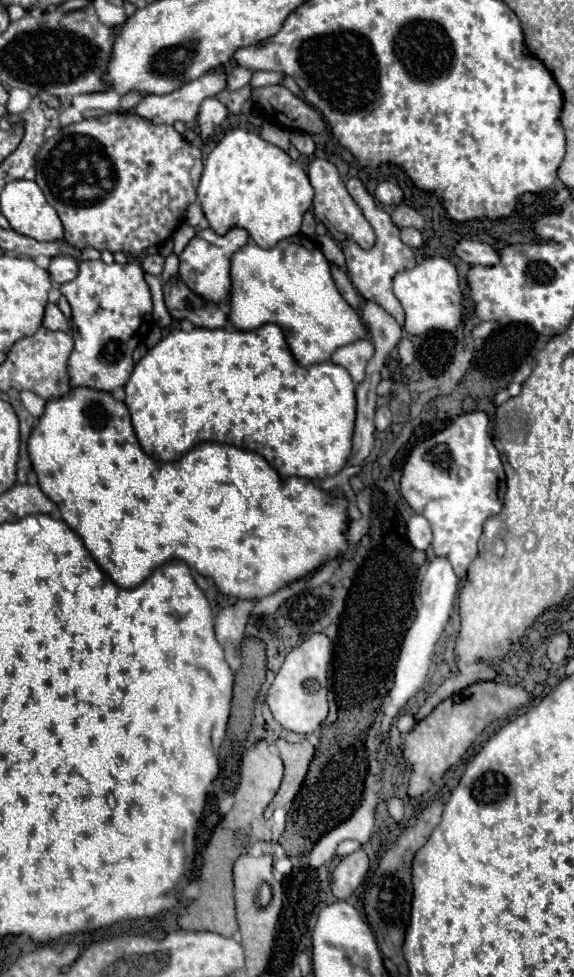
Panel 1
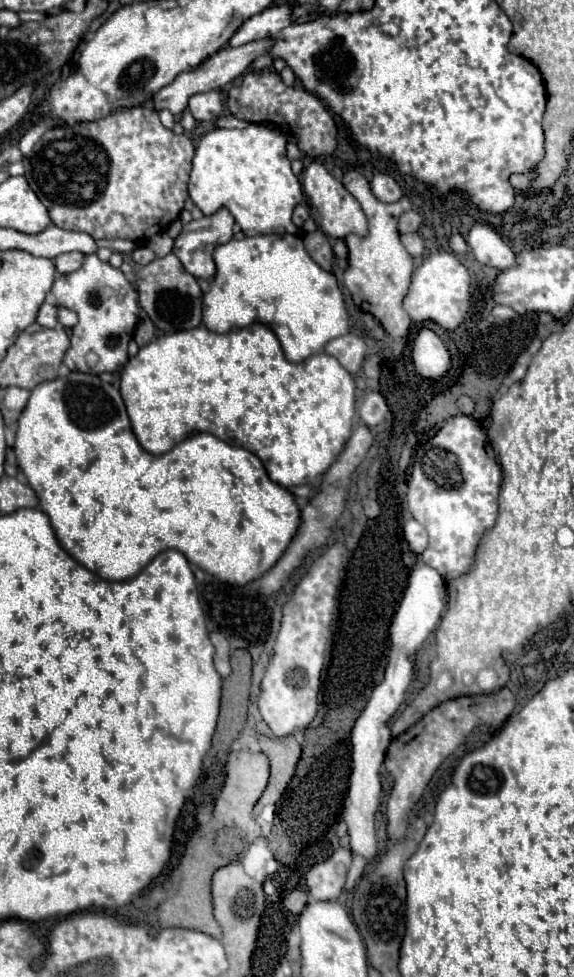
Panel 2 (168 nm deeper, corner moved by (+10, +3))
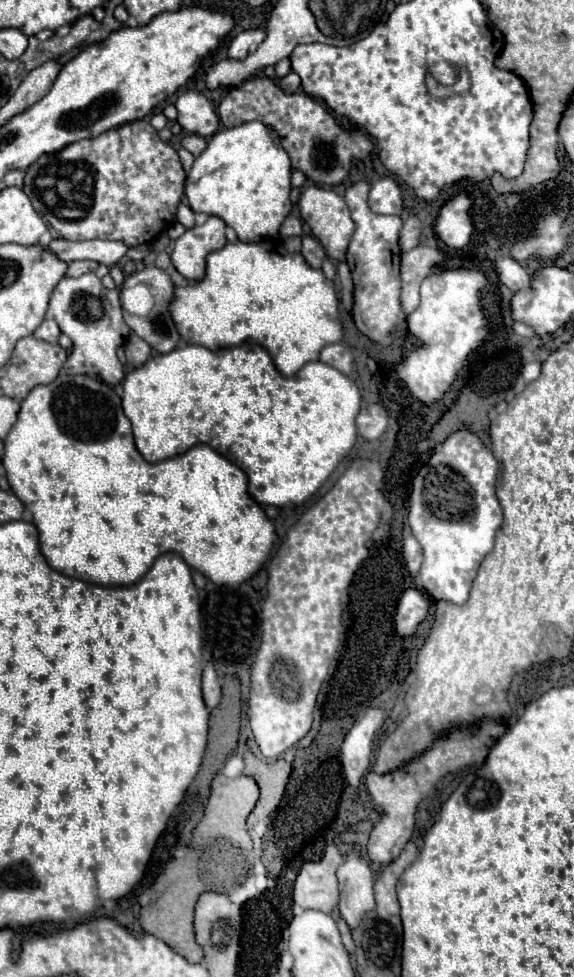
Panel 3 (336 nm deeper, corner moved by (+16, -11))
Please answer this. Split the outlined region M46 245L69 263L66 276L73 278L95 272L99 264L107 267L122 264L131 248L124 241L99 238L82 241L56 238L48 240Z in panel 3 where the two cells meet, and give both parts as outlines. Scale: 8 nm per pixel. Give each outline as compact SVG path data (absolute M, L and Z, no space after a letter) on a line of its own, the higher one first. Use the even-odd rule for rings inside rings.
M56 238L48 240L46 245L66 263L95 260L107 267L122 264L129 248L131 248L124 241L99 238L82 241Z
M95 260L72 261L69 263L66 276L77 278L78 276L89 274L89 272L95 272L98 266L99 262Z

